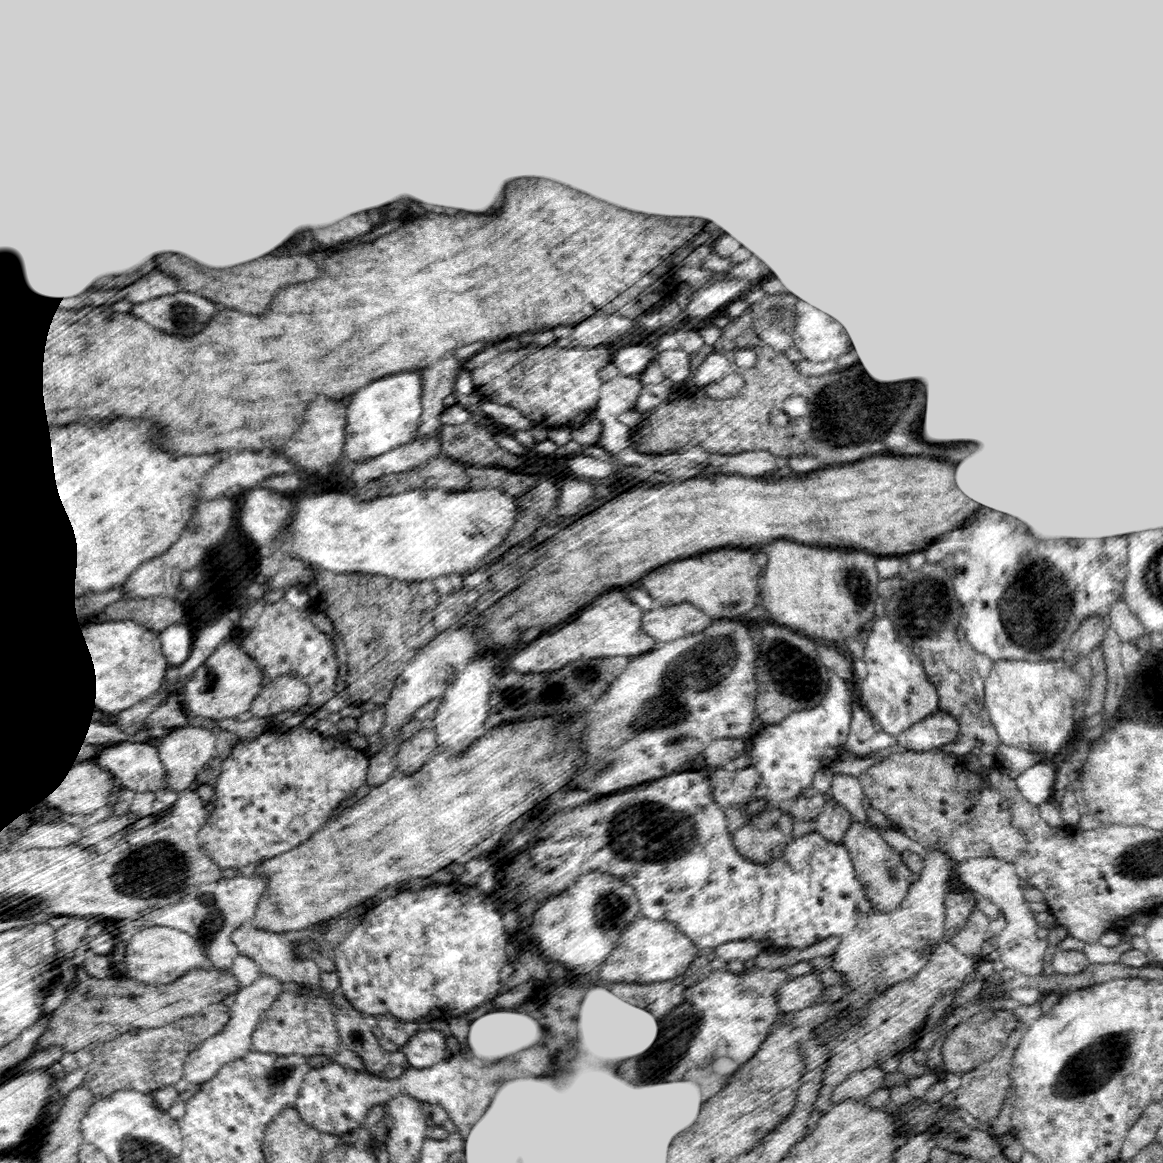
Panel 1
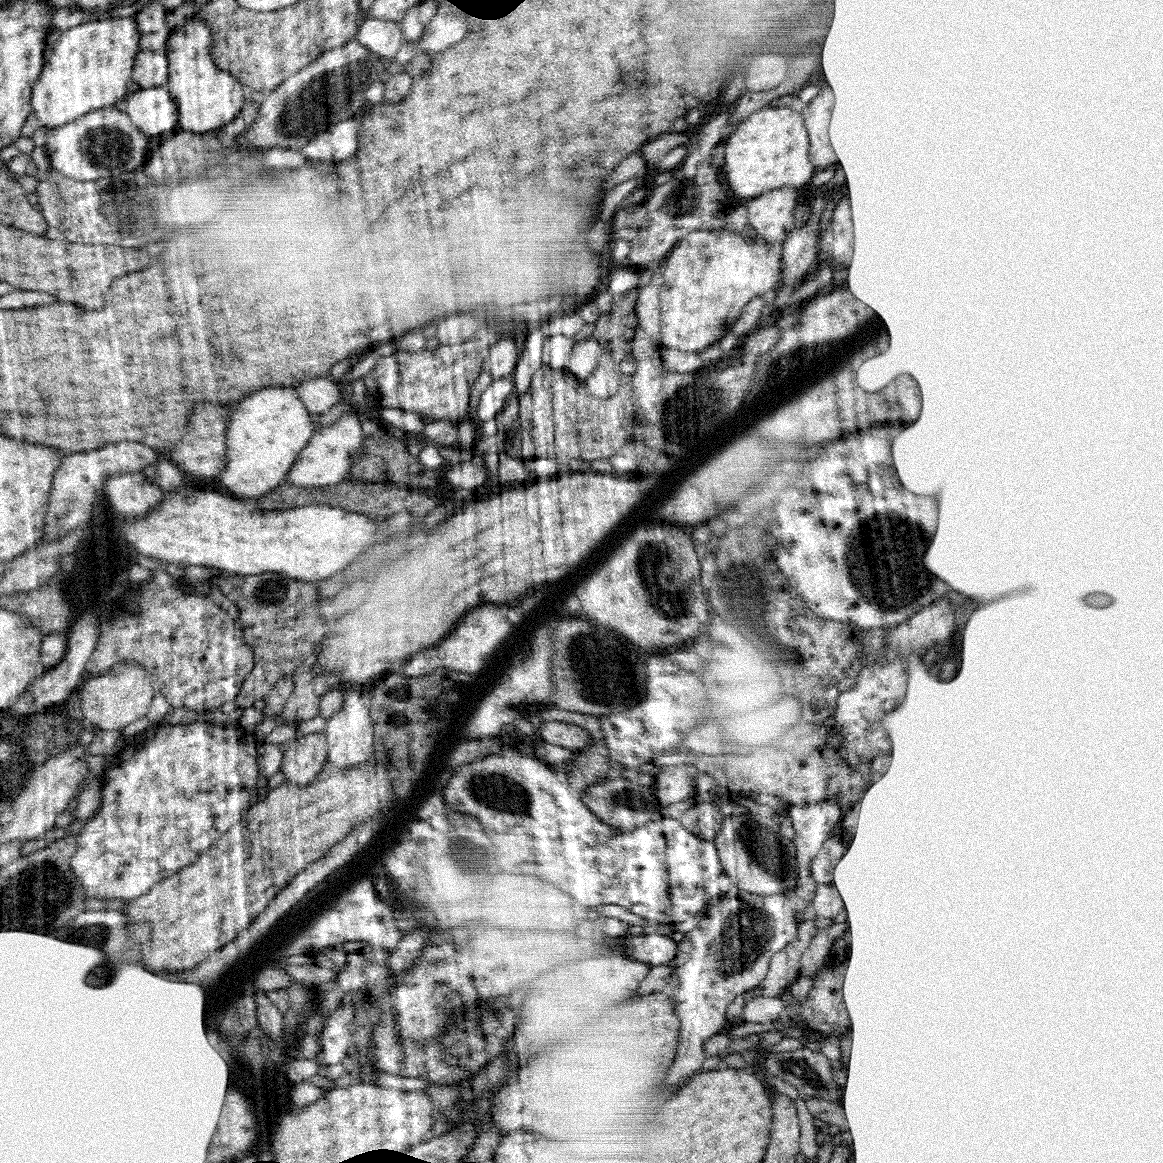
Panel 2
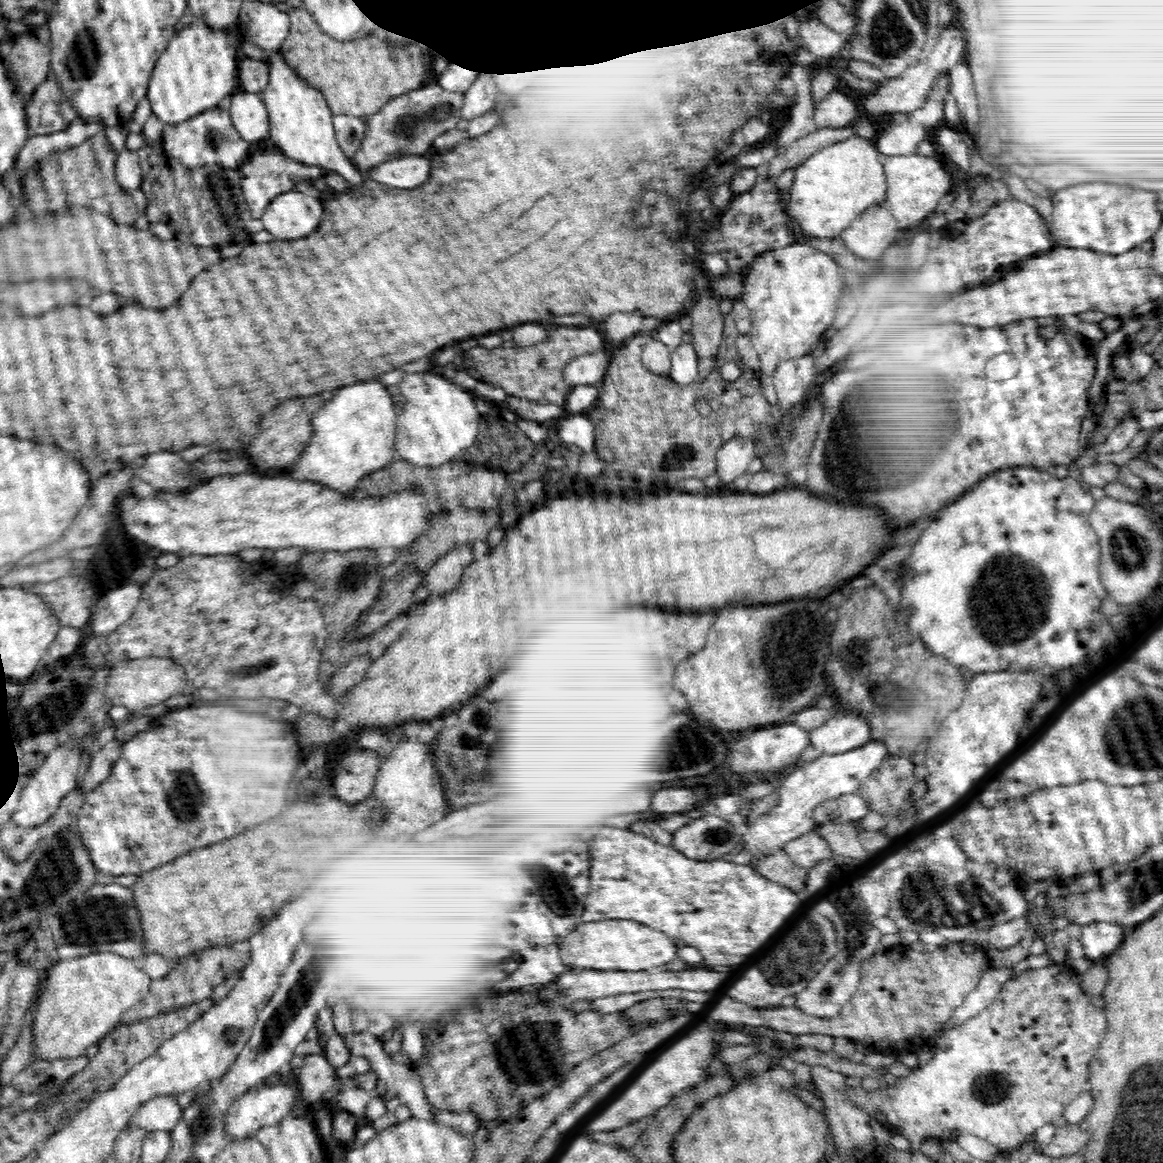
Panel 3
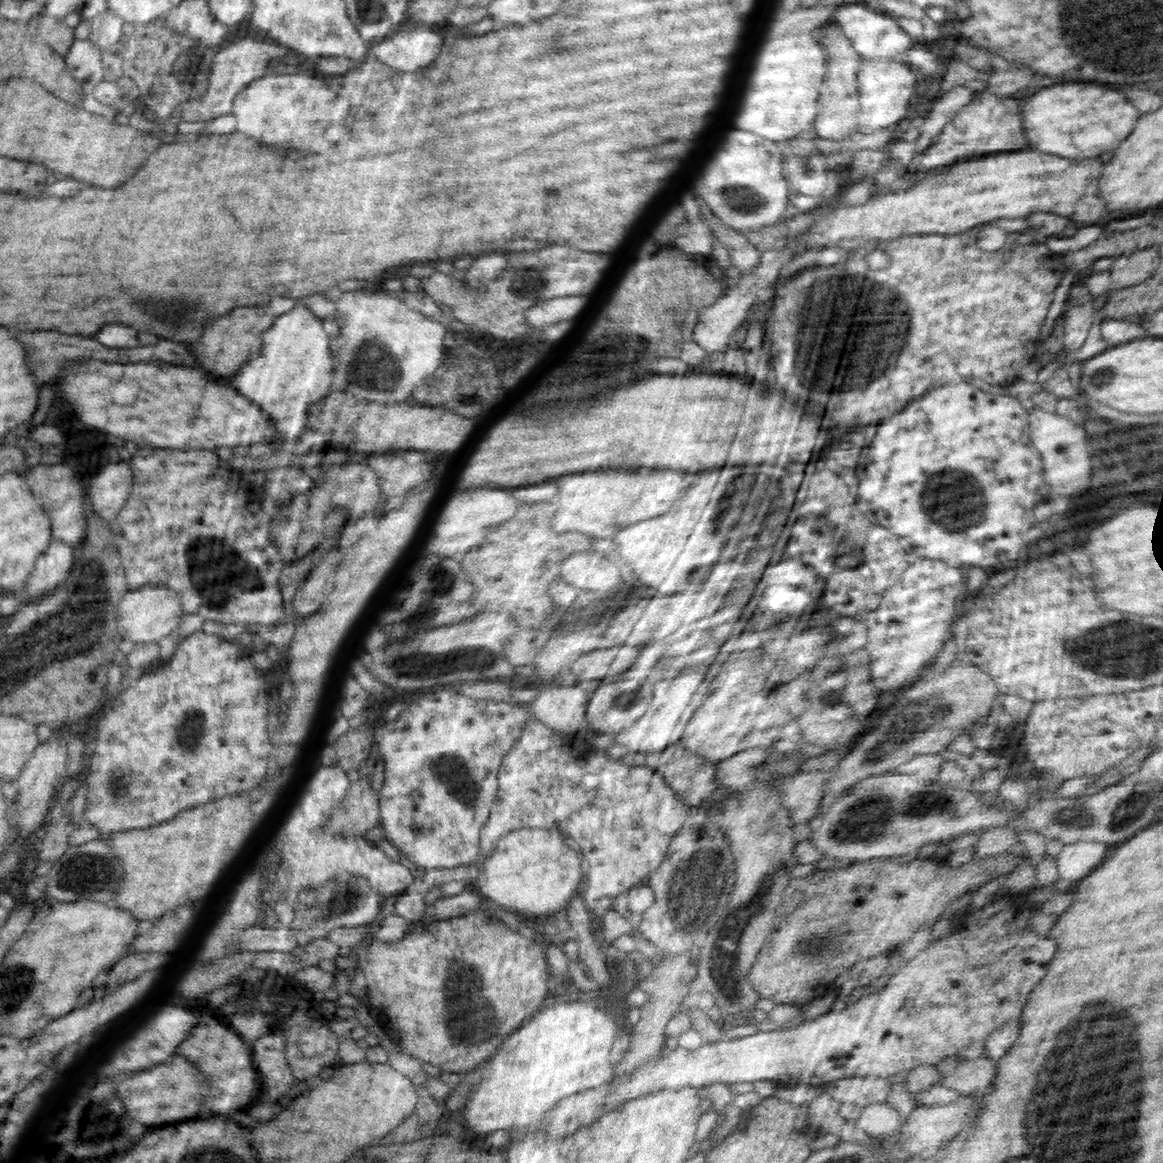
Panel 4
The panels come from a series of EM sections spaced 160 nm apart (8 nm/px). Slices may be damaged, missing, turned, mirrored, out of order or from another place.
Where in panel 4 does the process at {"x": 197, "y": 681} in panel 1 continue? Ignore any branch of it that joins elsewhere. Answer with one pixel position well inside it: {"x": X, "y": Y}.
{"x": 144, "y": 617}

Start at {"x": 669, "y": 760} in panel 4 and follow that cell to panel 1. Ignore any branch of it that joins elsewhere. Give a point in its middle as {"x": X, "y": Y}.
{"x": 833, "y": 821}

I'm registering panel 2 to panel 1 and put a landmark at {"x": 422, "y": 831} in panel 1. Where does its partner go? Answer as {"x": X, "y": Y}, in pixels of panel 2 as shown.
{"x": 326, "y": 821}

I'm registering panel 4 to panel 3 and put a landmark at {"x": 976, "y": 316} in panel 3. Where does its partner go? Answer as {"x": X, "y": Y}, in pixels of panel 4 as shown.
{"x": 942, "y": 225}

